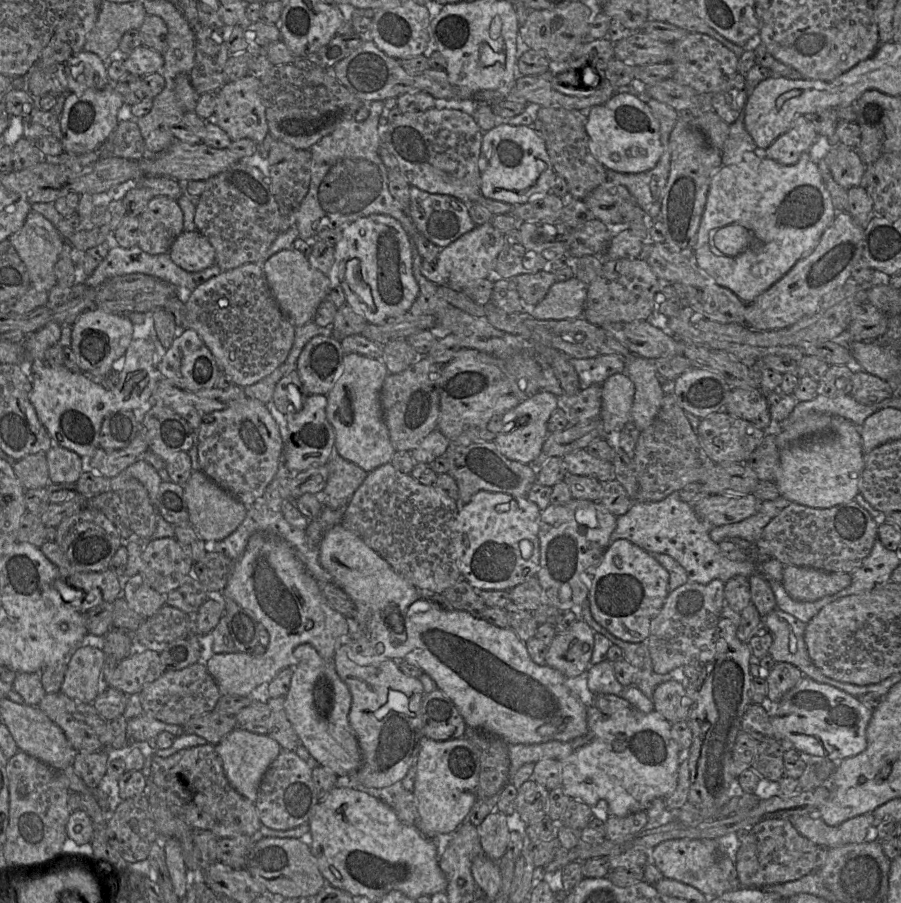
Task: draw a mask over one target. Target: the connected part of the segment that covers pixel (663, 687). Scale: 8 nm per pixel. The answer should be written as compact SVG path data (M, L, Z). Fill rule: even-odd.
M671 679L656 687L652 701L654 709L671 724L688 720L686 682Z

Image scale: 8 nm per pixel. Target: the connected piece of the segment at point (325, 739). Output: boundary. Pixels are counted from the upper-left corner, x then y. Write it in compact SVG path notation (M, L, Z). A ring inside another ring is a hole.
M300 644L293 655L298 660L294 668L284 708L299 742L317 760L339 778L352 776L360 767L361 752L356 735L349 723L352 696L338 676L333 661L324 660L310 644Z

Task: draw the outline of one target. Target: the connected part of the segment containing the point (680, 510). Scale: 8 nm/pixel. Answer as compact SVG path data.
M673 492L666 498L656 502L634 502L628 512L617 517L616 528L610 536L609 545L616 540L625 539L641 547L648 553L660 553L672 557L687 572L688 582L706 585L713 580L727 583L735 576L745 576L758 572L758 565L754 560L732 561L720 550L719 544L710 537L710 531L715 527L710 522L699 518L694 510L694 505L680 499L678 492Z

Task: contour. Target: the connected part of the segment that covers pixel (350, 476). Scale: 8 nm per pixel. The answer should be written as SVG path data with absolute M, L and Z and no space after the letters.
M335 448L326 466L329 472L326 487L315 496L323 507L333 510L346 508L368 473L359 466L343 459Z

